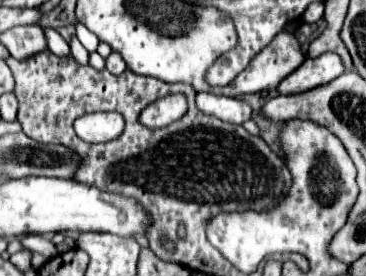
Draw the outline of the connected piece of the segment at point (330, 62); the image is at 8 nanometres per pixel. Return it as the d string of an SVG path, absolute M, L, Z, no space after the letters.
M324 53L324 55L314 57L314 59L308 57L294 73L290 73L278 85L278 91L284 95L302 93L302 91L308 91L312 87L330 83L332 79L340 77L342 73L346 73L346 69L344 69L340 55L336 55L336 53Z

